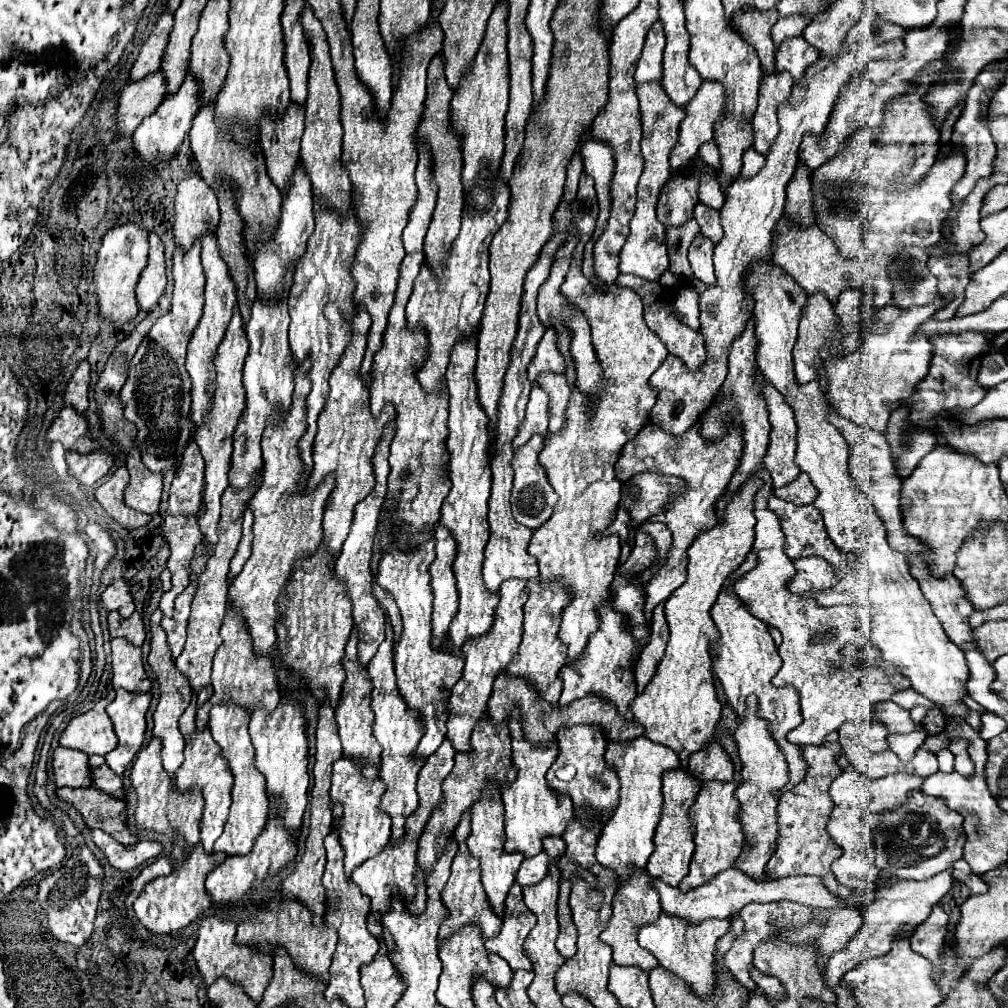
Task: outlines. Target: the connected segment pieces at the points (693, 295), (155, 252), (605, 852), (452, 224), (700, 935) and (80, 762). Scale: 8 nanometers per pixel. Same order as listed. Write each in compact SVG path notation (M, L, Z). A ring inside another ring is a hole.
M681 288L673 307L677 307L677 315L681 315L681 323L687 327L693 327L695 331L699 329L699 296L692 288Z
M149 233L149 263L143 269L137 283L137 301L143 311L153 311L157 307L161 295L165 293L167 275L165 275L165 257L163 257L163 241L157 233Z
M637 737L627 743L607 741L605 759L609 765L615 767L621 789L619 789L619 805L613 811L609 823L603 827L595 857L603 867L613 869L619 875L619 881L627 881L633 867L645 869L647 859L655 849L653 831L657 829L663 807L661 775L665 769L677 767L679 759L675 751L669 751L669 747L661 747L659 743L653 743L645 737Z
M433 57L429 63L429 73L427 73L427 99L425 99L425 109L421 123L417 127L417 145L427 143L433 153L435 161L435 177L439 183L439 199L435 207L435 215L431 219L429 231L425 235L425 257L431 267L431 271L441 277L441 269L449 257L449 247L455 241L459 227L461 227L461 213L465 207L465 195L463 195L463 181L461 181L461 151L457 151L457 143L461 139L453 139L449 135L449 99L453 97L453 89L447 85L445 79L445 63L441 59Z
M661 913L657 921L639 927L639 945L651 951L659 965L667 971L675 973L683 981L691 985L691 989L699 997L709 997L713 991L713 967L717 967L715 951L717 941L727 933L729 917L727 919L703 919L701 923L689 923L677 915Z
M57 747L53 753L57 787L91 787L89 757L83 751Z

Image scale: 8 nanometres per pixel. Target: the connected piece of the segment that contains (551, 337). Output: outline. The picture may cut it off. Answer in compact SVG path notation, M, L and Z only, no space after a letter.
M549 327L537 347L535 357L529 363L529 381L535 381L535 377L541 371L555 371L555 373L563 373L565 371L565 359L557 349L557 333L553 327Z

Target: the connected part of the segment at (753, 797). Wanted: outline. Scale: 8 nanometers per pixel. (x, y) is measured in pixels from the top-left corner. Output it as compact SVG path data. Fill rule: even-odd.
M753 695L747 699L747 711L743 715L743 721L739 723L735 731L735 741L739 749L739 757L743 761L743 771L741 771L741 785L735 791L737 801L741 803L737 819L743 825L743 851L735 859L735 867L743 871L747 877L761 881L761 875L765 875L767 861L771 859L775 847L777 847L777 837L779 837L779 827L777 827L777 803L779 799L775 797L775 791L787 785L787 761L785 755L779 751L775 745L775 739L767 731L767 721L757 717L757 701Z

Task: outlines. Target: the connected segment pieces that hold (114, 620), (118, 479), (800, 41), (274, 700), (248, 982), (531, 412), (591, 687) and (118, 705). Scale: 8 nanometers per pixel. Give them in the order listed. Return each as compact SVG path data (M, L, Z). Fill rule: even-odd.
M111 611L109 613L109 633L111 637L125 637L133 645L143 645L145 641L145 627L137 611L131 617L121 617L117 611Z
M117 469L97 491L95 497L97 501L103 505L103 509L115 519L119 521L123 527L133 529L133 527L143 527L151 521L151 515L133 511L131 507L125 505L123 501L123 491L129 483L129 471L127 469Z
M791 37L785 39L775 53L775 65L777 71L789 71L793 75L795 81L799 81L803 77L803 71L815 63L819 59L817 49L809 47L809 43L805 43L805 37Z
M227 609L225 619L221 623L221 637L223 637L223 645L219 647L219 651L213 659L213 675L211 675L215 693L205 703L205 707L201 707L197 713L199 729L203 729L207 725L209 709L215 703L233 701L233 703L243 705L249 711L255 711L257 705L263 703L267 711L273 711L281 699L279 683L277 683L277 669L273 665L273 659L269 655L265 655L265 659L253 659L253 647L249 647L249 631L245 631L245 627L241 627L241 615L233 615L233 611Z
M203 915L199 923L199 933L197 933L197 943L193 949L193 957L197 961L197 967L203 975L203 981L211 985L219 977L227 977L231 981L237 981L243 985L243 991L253 997L255 1001L261 1001L263 991L271 979L271 965L273 957L263 955L263 951L253 951L253 947L245 947L243 943L235 941L235 921L225 919L219 915Z
M533 387L531 399L527 405L525 421L517 427L517 435L513 439L513 447L521 447L531 435L545 435L547 433L547 395L539 391L539 387Z
M609 597L605 599L605 603L601 603L601 607L597 607L597 611L599 629L593 635L589 635L589 643L585 647L581 663L573 663L573 667L563 665L563 669L559 671L559 677L563 679L563 693L559 703L569 705L579 697L595 693L603 699L613 701L625 719L633 719L633 711L629 711L629 703L637 697L633 667L643 647L637 647L637 639L633 639L633 635L625 631L625 619L621 619L617 611L609 611Z
M117 689L115 701L107 707L109 719L113 721L119 745L109 755L105 755L107 765L121 775L131 759L139 753L145 737L145 715L149 711L153 699L153 691L147 693L131 693L125 689Z

